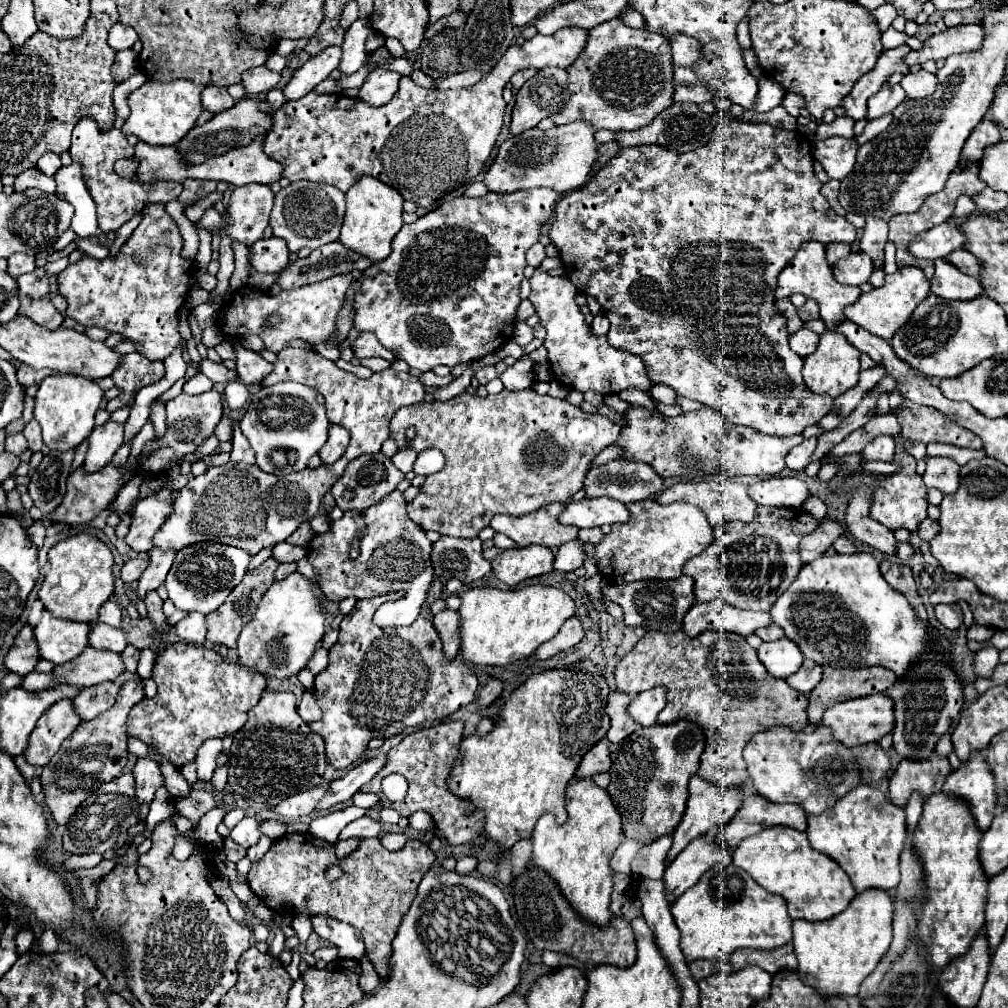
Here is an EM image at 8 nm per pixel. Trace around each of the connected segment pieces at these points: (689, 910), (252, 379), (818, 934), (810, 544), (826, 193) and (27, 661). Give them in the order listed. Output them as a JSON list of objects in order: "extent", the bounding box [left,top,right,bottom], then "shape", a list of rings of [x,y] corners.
[{"extent":[671,865,791,961],"shape":[[[727,865],[727,867],[711,867],[695,887],[685,891],[671,907],[675,923],[681,931],[681,949],[687,961],[695,959],[723,959],[727,961],[731,953],[739,947],[751,949],[775,949],[791,941],[791,917],[787,915],[787,903],[779,899],[779,895],[771,895],[763,891],[747,871]]]},{"extent":[235,345,273,385],"shape":[[[235,345],[235,353],[237,353],[237,375],[247,385],[261,383],[273,371],[273,365],[255,351]]]},{"extent":[793,889,893,995],"shape":[[[867,889],[853,897],[849,907],[825,921],[811,923],[807,919],[793,921],[793,945],[799,961],[799,977],[829,995],[857,995],[863,979],[877,967],[879,959],[889,951],[891,945],[891,921],[893,901],[889,891]]]},{"extent":[801,517,843,565],"shape":[[[825,517],[819,521],[819,527],[811,533],[807,533],[803,539],[801,539],[801,559],[803,559],[803,565],[811,563],[817,555],[825,553],[829,549],[829,545],[843,533],[843,525]]]},{"extent":[821,179,847,215],"shape":[[[829,179],[823,187],[821,187],[821,193],[823,193],[823,197],[829,201],[829,205],[835,209],[835,213],[837,215],[845,215],[847,211],[843,211],[843,207],[839,205],[839,201],[837,201],[837,193],[839,193],[839,181],[833,181],[833,179]]]},{"extent":[5,623,39,675],"shape":[[[29,623],[23,625],[23,629],[19,631],[19,635],[15,637],[13,647],[9,649],[7,657],[5,657],[5,667],[17,675],[27,675],[35,669],[35,665],[39,663],[39,651],[37,651],[37,643],[35,643],[35,633],[33,627]]]}]

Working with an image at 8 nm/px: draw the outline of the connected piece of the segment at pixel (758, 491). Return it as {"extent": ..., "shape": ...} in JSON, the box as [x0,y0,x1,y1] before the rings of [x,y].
{"extent":[749,477,809,507],"shape":[[[775,477],[749,485],[749,495],[759,505],[801,507],[809,497],[809,489],[799,477]]]}

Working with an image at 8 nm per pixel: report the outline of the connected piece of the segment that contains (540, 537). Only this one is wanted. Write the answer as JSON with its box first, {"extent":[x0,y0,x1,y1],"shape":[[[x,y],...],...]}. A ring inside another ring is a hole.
{"extent":[491,503,577,549],"shape":[[[551,503],[535,513],[523,517],[507,517],[495,515],[491,527],[497,533],[507,535],[515,541],[517,547],[527,547],[531,543],[545,545],[549,549],[557,549],[559,545],[577,537],[577,527],[565,527],[559,523],[559,515],[563,513],[563,503]]]}

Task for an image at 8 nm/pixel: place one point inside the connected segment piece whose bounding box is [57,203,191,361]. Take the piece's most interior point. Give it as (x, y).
(137, 294)

